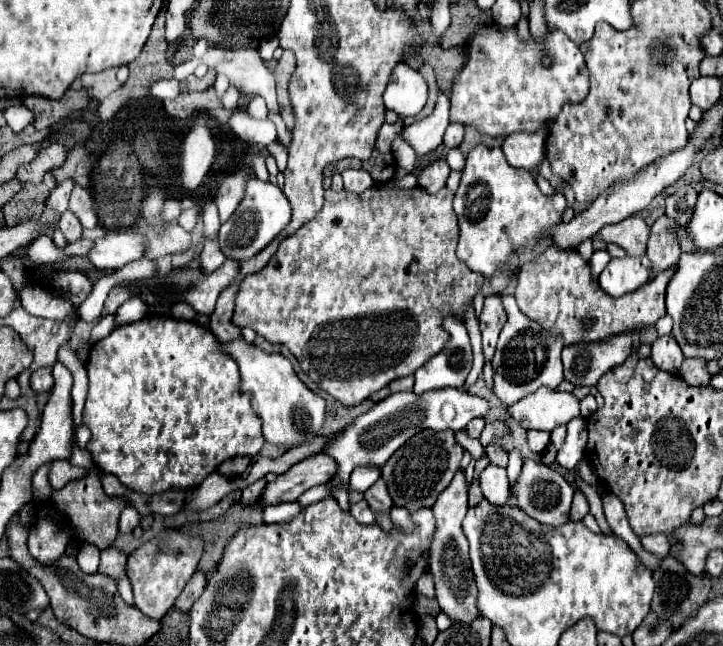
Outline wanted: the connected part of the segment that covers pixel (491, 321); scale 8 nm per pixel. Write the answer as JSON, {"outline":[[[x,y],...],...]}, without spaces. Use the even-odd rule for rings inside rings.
{"outline":[[[488,295],[484,299],[484,309],[480,315],[480,331],[482,331],[482,347],[486,361],[492,361],[496,351],[496,339],[502,331],[502,325],[506,323],[506,311],[502,309],[502,297]]]}

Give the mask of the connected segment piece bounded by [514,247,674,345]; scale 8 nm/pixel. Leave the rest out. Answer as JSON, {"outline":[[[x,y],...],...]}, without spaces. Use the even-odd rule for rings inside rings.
{"outline":[[[550,247],[536,261],[520,267],[514,297],[522,313],[538,321],[550,333],[560,333],[566,345],[570,345],[580,341],[600,341],[614,333],[654,325],[660,317],[666,315],[664,293],[666,285],[670,283],[670,277],[674,277],[674,267],[658,273],[652,281],[648,281],[640,289],[614,299],[606,295],[598,287],[598,283],[594,285],[590,277],[590,265],[578,255],[578,251]]]}

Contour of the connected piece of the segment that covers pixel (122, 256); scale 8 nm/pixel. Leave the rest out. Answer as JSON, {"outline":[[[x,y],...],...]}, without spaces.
{"outline":[[[132,231],[108,233],[104,239],[94,241],[88,259],[98,269],[120,269],[130,261],[140,259],[144,253],[144,237],[134,235]]]}

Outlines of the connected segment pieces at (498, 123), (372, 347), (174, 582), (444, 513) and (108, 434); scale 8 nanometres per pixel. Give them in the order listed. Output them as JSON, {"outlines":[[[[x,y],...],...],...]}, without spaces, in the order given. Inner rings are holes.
{"outlines":[[[[488,23],[480,25],[474,31],[474,35],[464,45],[464,51],[466,61],[456,71],[450,93],[450,123],[460,123],[492,137],[508,137],[512,133],[536,133],[542,127],[550,127],[556,121],[558,111],[562,111],[566,103],[584,101],[586,93],[590,91],[586,61],[582,57],[580,47],[564,33],[558,33],[558,29],[546,29],[542,41],[536,41],[532,35],[524,41],[520,39],[518,29],[514,25],[500,27]],[[544,59],[550,61],[548,67],[544,65]]],[[[370,187],[360,195],[350,193],[350,191],[328,189],[322,211],[312,221],[302,225],[302,229],[298,229],[298,233],[286,237],[280,243],[276,255],[270,259],[270,263],[262,271],[258,271],[254,275],[246,275],[242,279],[242,285],[240,285],[240,289],[236,293],[236,301],[234,301],[234,317],[232,317],[234,325],[236,327],[250,327],[258,335],[268,339],[270,343],[286,345],[290,349],[290,353],[300,361],[300,367],[310,375],[310,379],[314,383],[318,383],[320,389],[330,393],[334,399],[338,399],[346,407],[360,405],[364,399],[368,399],[372,393],[386,387],[390,381],[412,375],[426,361],[430,361],[430,357],[438,355],[444,349],[446,341],[450,339],[450,335],[446,333],[446,329],[442,325],[442,321],[446,317],[458,317],[458,321],[466,323],[466,307],[474,303],[478,291],[484,287],[484,281],[486,281],[482,275],[466,269],[466,263],[458,261],[458,257],[456,257],[458,217],[452,209],[452,197],[454,197],[454,193],[448,187],[440,189],[434,195],[428,195],[420,187],[414,187],[408,191],[388,191],[382,187]]],[[[164,529],[148,543],[128,555],[126,573],[134,589],[136,607],[152,619],[162,619],[166,611],[176,603],[188,579],[198,569],[198,561],[204,553],[204,539],[200,535],[188,535],[180,529]]],[[[460,469],[454,475],[454,481],[448,489],[440,493],[436,499],[432,513],[436,517],[436,533],[430,545],[430,561],[428,567],[434,575],[436,583],[436,599],[440,603],[440,609],[452,619],[460,623],[470,623],[478,617],[476,609],[476,583],[472,577],[470,561],[468,561],[468,541],[462,533],[462,521],[468,513],[468,485],[466,485],[466,473]]],[[[146,315],[140,321],[118,325],[108,337],[104,337],[102,341],[92,345],[90,357],[86,363],[86,371],[88,371],[90,389],[88,389],[86,407],[84,407],[84,423],[92,433],[90,441],[88,441],[88,451],[92,453],[94,463],[98,467],[102,467],[102,471],[116,475],[130,491],[150,495],[150,493],[160,493],[160,491],[168,491],[168,489],[184,489],[190,485],[192,487],[200,485],[206,479],[206,475],[210,475],[212,471],[216,471],[220,467],[222,461],[236,457],[236,455],[254,457],[264,445],[262,421],[258,421],[258,415],[252,411],[250,395],[240,391],[240,373],[238,373],[237,363],[230,355],[224,354],[220,343],[212,335],[212,331],[204,325],[198,325],[194,321],[178,321],[168,315]]]]}

